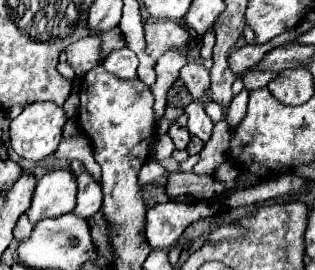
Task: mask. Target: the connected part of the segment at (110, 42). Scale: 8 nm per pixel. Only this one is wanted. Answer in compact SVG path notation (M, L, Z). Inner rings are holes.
M113 28L109 32L95 32L95 36L101 40L101 56L109 56L109 52L125 46L125 36L119 28Z

